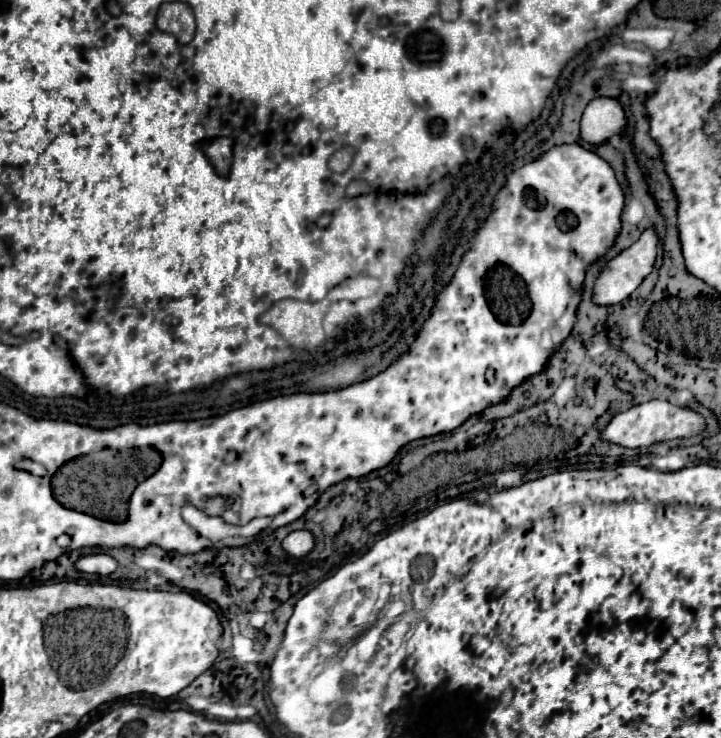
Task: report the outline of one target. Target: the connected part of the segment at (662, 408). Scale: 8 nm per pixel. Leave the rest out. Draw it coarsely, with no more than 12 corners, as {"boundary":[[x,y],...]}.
{"boundary":[[665,400],[615,414],[601,440],[643,448],[703,430],[703,418]]}

